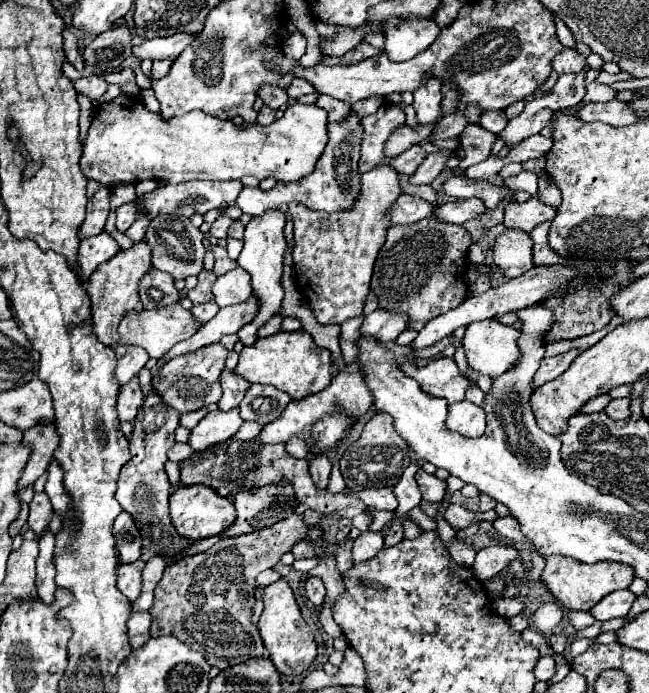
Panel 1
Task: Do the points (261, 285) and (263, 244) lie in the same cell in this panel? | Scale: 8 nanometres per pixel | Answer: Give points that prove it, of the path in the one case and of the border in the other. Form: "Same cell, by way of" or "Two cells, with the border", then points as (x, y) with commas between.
Same cell, by way of (255, 267)

